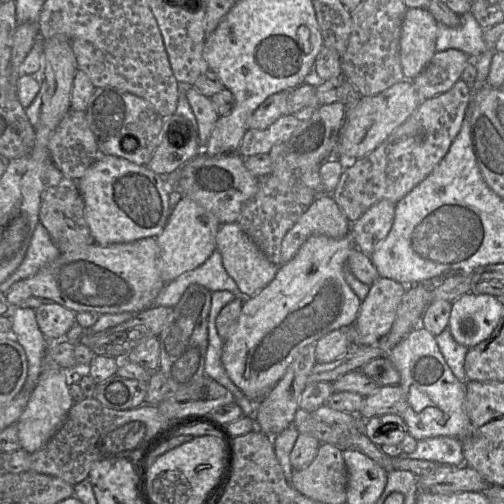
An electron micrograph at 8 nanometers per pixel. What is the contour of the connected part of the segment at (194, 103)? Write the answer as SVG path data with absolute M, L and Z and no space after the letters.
M194 87L186 88L186 97L198 123L200 147L205 146L220 115L212 100L199 93Z

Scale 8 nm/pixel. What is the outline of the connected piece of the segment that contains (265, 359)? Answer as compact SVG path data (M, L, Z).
M350 232L346 236L339 239L330 238L324 235L311 236L302 244L302 246L299 248L298 252L291 261L284 263L278 267L274 279L263 290L261 290L255 296L246 298L244 300L235 329L230 337L223 343L221 361L233 383L244 393L244 395L248 399L253 401L256 405L260 401L262 401L266 397L266 395L272 390L272 388L281 380L288 366L305 346L317 342L320 338L327 335L331 331L340 329L341 327L348 327L350 325L354 325L362 301L350 288L344 277L344 269L347 266L347 259L353 248L356 247L352 241Z

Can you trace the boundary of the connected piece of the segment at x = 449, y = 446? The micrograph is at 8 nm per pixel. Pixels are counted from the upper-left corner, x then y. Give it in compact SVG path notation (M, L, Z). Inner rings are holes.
M449 436L419 440L416 449L404 455L409 459L435 461L453 466L464 464L462 441Z

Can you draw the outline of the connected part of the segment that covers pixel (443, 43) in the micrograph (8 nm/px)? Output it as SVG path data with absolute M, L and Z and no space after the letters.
M467 12L460 19L460 24L456 27L437 22L436 50L457 49L469 57L478 57L489 50L490 47L483 39L484 29L474 16Z

